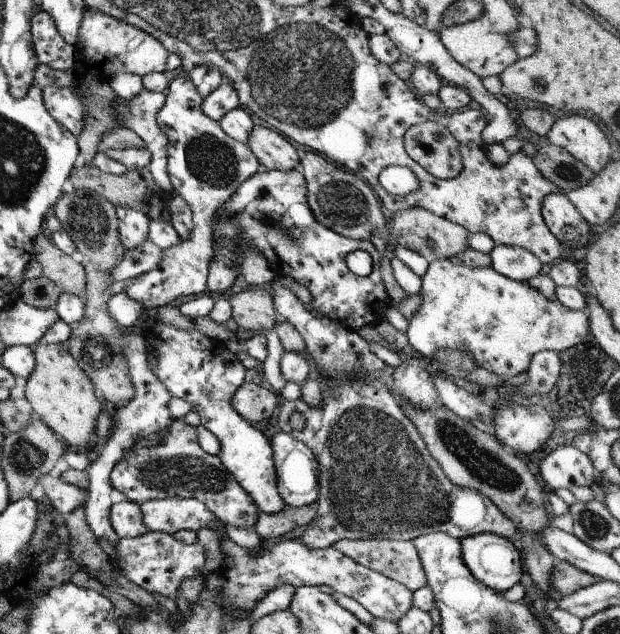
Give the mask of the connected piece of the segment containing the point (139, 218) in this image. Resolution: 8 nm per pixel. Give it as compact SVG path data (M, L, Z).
M115 206L114 210L118 222L117 233L123 249L131 250L144 242L147 237L148 217L139 210L125 208L125 206Z

